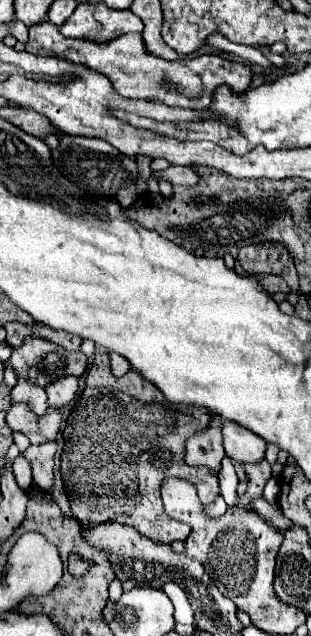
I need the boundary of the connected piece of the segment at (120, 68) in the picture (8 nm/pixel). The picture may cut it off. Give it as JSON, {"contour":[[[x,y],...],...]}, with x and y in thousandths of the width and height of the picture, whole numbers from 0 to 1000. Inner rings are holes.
{"contour":[[[135,35],[96,44],[96,63],[84,82],[122,88],[174,88],[238,101],[264,101],[302,113],[322,113],[354,123],[367,142],[405,154],[457,154],[489,160],[521,160],[540,167],[662,173],[682,160],[682,148],[701,135],[727,132],[759,145],[797,142],[810,129],[810,104],[785,97],[746,97],[695,85],[656,85],[617,94],[521,94],[469,82],[450,53],[405,53],[367,66],[283,66],[283,63],[225,63],[186,50],[186,41],[167,35]]]}

